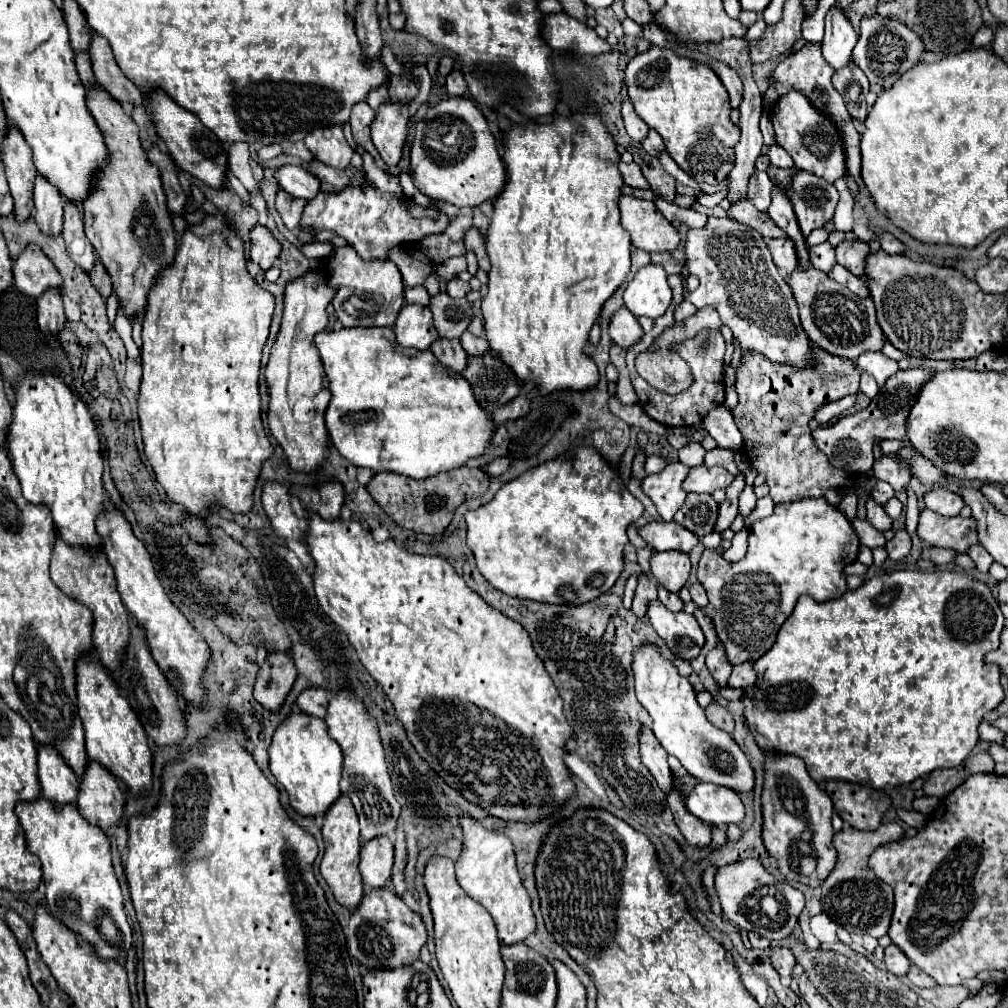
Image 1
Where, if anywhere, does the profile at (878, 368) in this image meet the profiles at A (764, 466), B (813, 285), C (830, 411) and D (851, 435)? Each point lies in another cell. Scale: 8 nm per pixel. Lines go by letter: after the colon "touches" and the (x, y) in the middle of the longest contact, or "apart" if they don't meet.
A: touches (859, 367)
B: touches (866, 351)
C: apart
D: touches (888, 378)

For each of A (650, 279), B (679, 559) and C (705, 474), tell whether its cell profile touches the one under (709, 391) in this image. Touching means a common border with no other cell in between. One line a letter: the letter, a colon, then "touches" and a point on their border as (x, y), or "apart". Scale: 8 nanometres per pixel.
A: touches (670, 300)
B: apart
C: apart

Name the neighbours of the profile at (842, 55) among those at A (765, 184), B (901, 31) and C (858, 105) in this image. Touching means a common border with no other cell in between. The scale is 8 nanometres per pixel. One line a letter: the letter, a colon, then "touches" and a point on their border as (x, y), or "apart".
A: apart
B: touches (854, 46)
C: touches (843, 67)

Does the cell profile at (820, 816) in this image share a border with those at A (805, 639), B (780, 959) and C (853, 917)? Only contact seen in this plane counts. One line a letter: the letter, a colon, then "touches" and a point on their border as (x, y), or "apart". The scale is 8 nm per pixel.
A: touches (798, 757)
B: apart
C: touches (835, 861)

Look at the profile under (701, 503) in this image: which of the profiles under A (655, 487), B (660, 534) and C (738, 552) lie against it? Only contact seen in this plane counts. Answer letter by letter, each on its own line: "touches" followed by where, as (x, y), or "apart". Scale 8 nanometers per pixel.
A: touches (680, 507)
B: touches (687, 529)
C: apart

